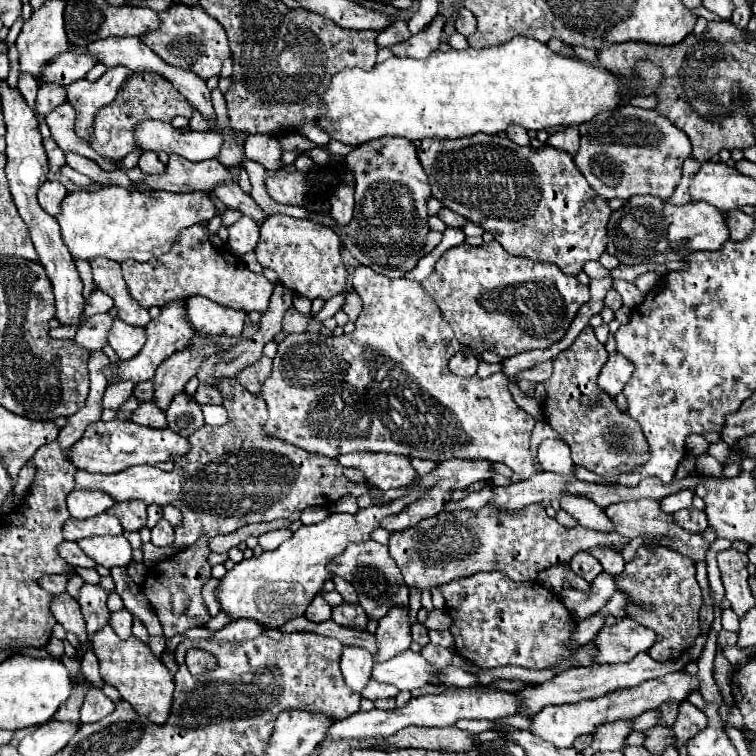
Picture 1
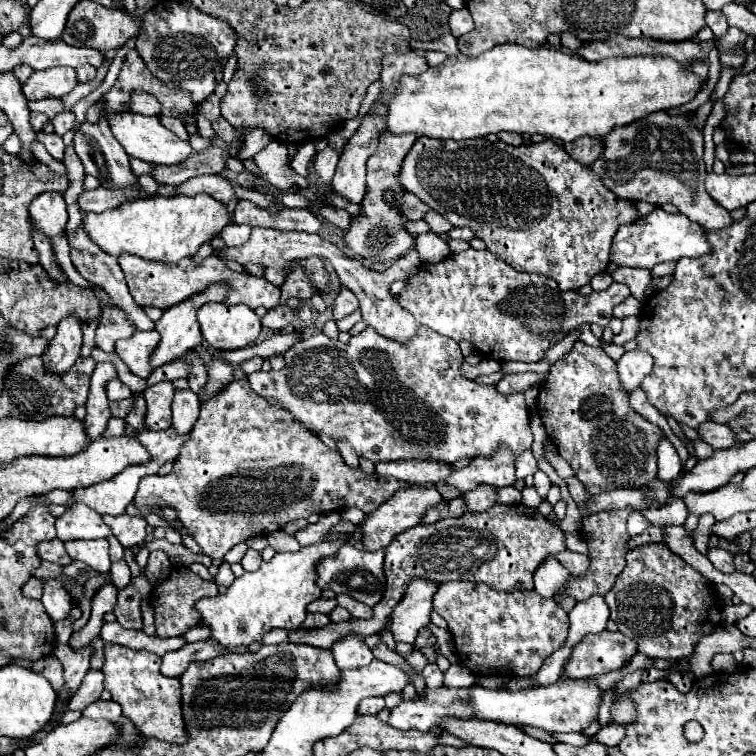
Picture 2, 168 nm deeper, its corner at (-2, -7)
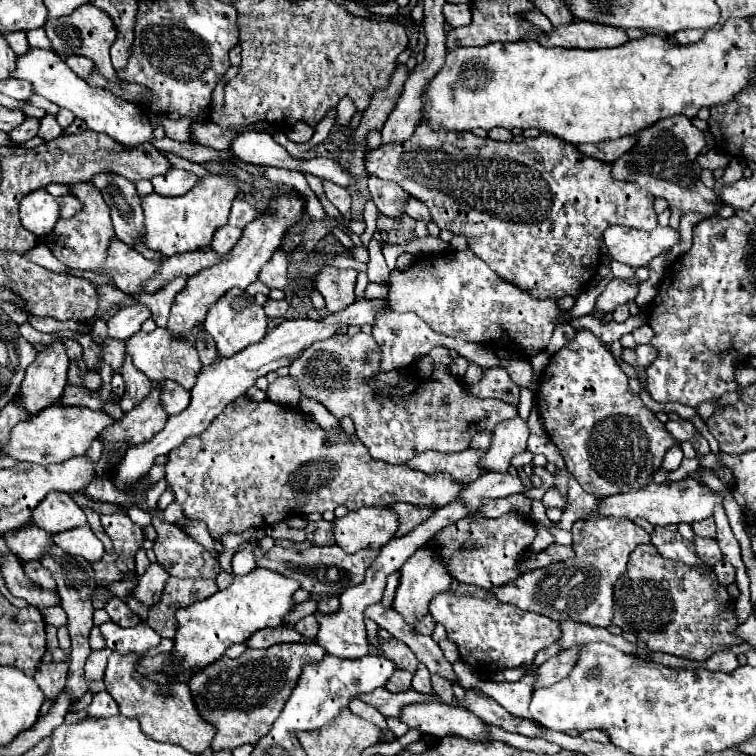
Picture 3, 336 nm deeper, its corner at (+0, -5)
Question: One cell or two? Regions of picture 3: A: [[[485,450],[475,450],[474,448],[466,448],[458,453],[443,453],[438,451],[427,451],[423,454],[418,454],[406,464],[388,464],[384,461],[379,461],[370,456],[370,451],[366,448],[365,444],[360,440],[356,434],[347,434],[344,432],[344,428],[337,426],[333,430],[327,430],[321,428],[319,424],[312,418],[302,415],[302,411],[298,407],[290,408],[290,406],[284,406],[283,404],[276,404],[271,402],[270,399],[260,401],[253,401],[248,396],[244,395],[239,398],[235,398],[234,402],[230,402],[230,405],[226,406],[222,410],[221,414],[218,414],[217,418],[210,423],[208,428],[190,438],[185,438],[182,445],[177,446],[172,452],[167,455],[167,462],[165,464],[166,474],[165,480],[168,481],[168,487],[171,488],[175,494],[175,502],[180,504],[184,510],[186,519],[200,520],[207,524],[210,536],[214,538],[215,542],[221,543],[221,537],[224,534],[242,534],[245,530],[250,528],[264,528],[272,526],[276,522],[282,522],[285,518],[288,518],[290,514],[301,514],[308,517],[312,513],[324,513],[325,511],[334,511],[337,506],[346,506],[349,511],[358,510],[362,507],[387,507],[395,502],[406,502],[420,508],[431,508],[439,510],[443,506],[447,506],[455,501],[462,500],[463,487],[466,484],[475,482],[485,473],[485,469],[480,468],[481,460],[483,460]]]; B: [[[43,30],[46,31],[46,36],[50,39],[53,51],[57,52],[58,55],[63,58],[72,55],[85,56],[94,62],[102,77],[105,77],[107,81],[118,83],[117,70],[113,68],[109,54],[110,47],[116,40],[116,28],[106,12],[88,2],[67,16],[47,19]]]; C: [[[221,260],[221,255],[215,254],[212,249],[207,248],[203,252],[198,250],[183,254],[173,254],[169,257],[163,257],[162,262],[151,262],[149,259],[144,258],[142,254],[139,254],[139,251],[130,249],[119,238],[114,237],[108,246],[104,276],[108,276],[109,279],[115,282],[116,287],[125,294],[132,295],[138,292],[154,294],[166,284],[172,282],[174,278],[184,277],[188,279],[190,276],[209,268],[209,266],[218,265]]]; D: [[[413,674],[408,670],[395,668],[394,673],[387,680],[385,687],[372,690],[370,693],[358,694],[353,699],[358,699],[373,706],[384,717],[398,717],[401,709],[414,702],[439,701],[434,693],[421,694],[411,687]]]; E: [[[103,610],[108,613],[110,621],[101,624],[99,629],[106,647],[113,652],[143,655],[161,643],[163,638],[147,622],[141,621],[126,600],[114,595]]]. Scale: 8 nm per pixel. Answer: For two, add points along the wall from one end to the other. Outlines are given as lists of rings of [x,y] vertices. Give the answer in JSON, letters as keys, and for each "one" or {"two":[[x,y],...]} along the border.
{"A":{"two":[[405,464],[425,473],[445,472],[456,481],[465,484]]},"B":"one","C":{"two":[[161,262],[155,275],[143,285],[144,291]]},"D":{"two":[[385,687],[393,692],[404,691],[411,687]]},"E":{"two":[[110,621],[123,627],[133,626],[141,621]]}}

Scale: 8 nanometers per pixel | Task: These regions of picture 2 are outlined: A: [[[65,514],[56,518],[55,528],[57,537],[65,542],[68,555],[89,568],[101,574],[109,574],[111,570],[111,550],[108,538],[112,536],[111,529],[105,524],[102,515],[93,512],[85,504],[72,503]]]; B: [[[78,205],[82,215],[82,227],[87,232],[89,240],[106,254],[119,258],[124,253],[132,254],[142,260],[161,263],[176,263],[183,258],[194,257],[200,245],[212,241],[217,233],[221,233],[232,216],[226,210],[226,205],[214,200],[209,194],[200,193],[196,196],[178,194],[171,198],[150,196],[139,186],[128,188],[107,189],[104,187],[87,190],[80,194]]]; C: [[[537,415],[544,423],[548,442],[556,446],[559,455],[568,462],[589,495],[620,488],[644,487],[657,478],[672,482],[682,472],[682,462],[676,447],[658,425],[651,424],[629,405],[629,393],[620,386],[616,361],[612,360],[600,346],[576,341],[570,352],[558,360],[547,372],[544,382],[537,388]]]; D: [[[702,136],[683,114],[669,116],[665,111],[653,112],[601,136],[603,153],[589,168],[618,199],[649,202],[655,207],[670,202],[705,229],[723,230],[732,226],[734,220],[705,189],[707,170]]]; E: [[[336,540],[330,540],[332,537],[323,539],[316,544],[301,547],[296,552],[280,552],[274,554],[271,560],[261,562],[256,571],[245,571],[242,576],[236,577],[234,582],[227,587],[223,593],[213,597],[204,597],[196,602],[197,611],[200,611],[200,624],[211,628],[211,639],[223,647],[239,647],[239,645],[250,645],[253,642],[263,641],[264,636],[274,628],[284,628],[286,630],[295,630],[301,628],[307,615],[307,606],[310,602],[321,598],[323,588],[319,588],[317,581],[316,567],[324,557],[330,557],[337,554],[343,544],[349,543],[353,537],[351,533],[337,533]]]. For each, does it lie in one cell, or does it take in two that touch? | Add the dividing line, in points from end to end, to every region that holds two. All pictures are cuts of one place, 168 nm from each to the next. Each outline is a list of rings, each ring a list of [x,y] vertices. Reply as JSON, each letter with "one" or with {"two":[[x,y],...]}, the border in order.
{"A":{"two":[[106,539],[70,539],[65,542]]},"B":{"two":[[151,196],[135,199],[129,203],[122,203],[116,207],[98,212],[81,211]]},"C":{"two":[[663,435],[658,440],[656,448],[657,476]]},"D":"one","E":"one"}

